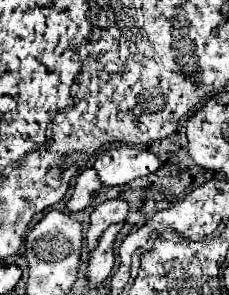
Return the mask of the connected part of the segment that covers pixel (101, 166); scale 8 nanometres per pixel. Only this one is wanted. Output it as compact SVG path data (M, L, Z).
M135 146L109 148L97 156L93 168L105 186L127 184L139 176L147 176L161 166L159 158L149 150L139 150Z

